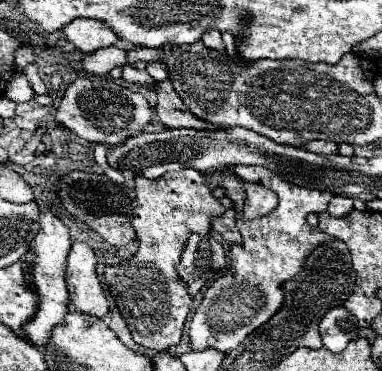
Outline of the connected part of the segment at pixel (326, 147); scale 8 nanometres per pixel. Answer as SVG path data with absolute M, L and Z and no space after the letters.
M312 140L308 144L304 144L306 150L316 152L316 154L336 154L336 142L324 142L324 140Z

